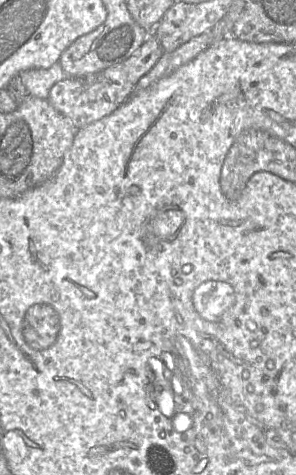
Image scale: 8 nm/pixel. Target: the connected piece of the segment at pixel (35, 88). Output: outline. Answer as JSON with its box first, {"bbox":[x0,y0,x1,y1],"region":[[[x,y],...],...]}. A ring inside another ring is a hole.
{"bbox":[19,62,70,99],"region":[[[59,62],[54,63],[49,68],[25,70],[19,76],[30,95],[41,99],[48,99],[52,86],[70,77]]]}

